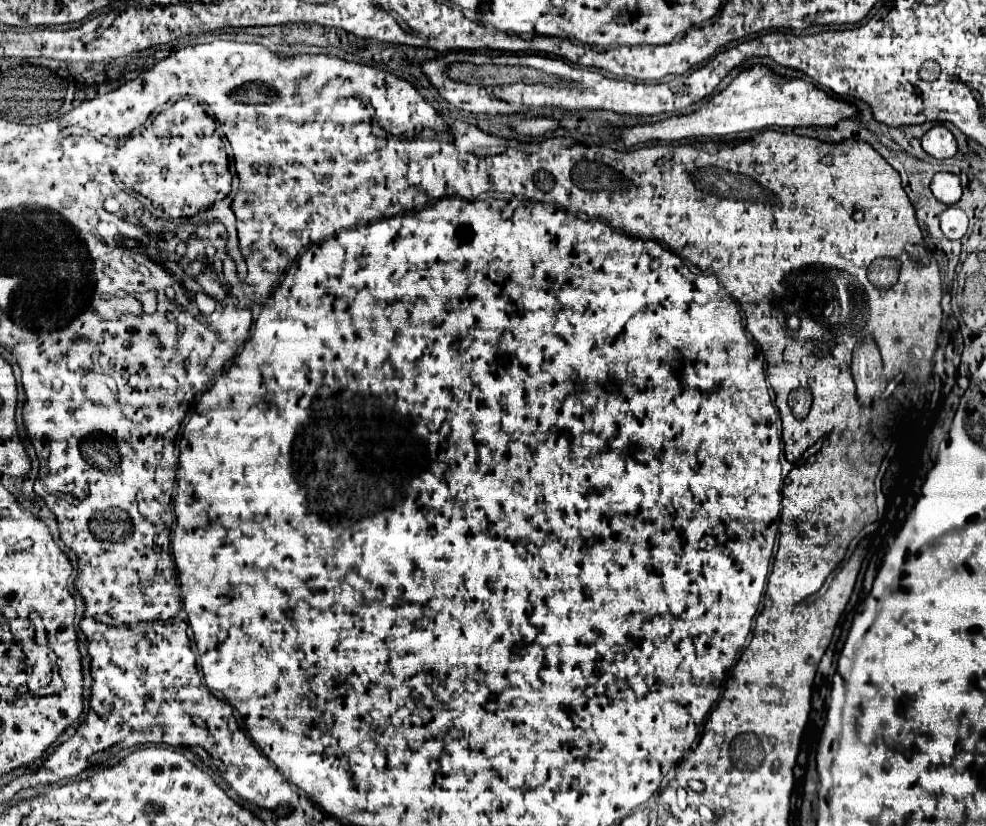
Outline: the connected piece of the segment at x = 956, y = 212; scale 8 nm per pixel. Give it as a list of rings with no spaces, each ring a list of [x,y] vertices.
[[[947,207],[941,215],[941,229],[949,239],[961,239],[967,233],[967,215],[959,207]]]

